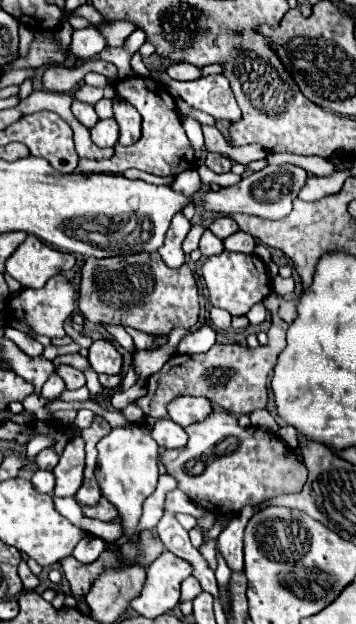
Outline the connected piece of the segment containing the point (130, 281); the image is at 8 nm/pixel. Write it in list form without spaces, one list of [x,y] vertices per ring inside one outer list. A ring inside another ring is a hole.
[[[159,252],[113,258],[87,258],[79,290],[79,308],[95,324],[121,324],[153,336],[167,336],[173,328],[193,328],[199,318],[199,298],[187,264],[169,268]]]

